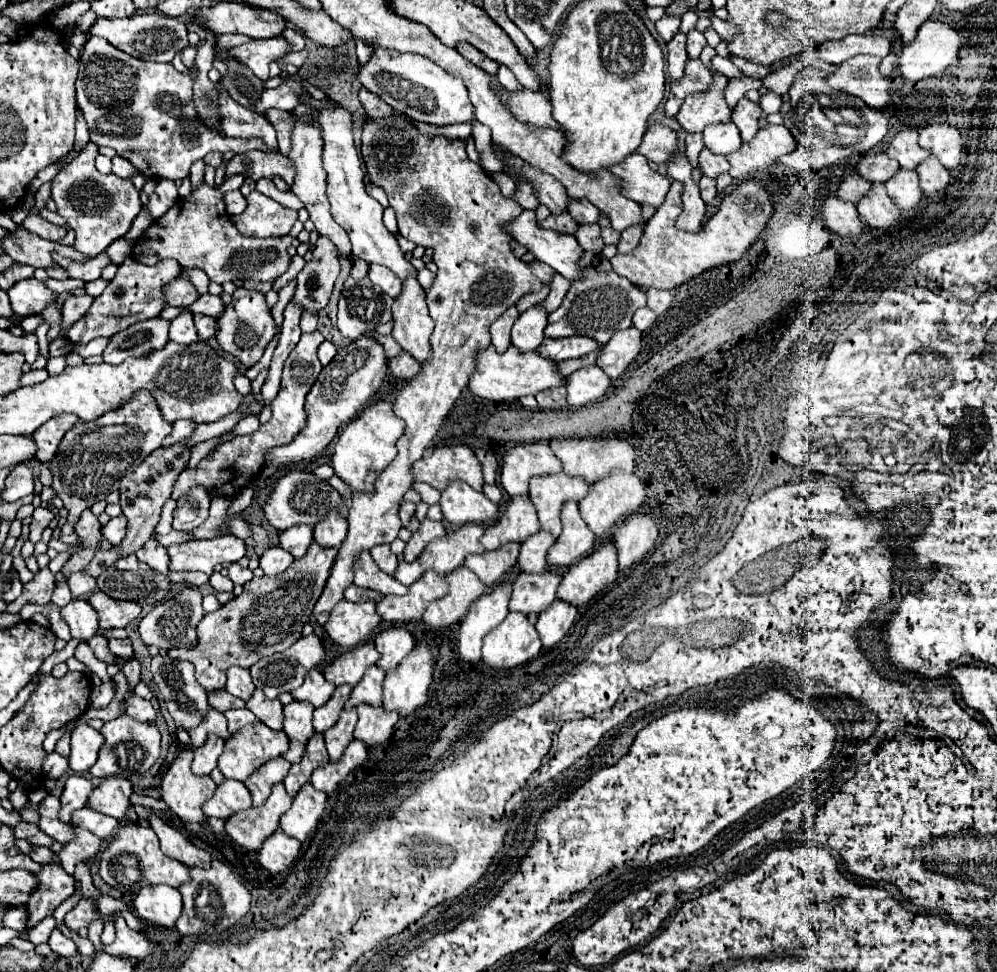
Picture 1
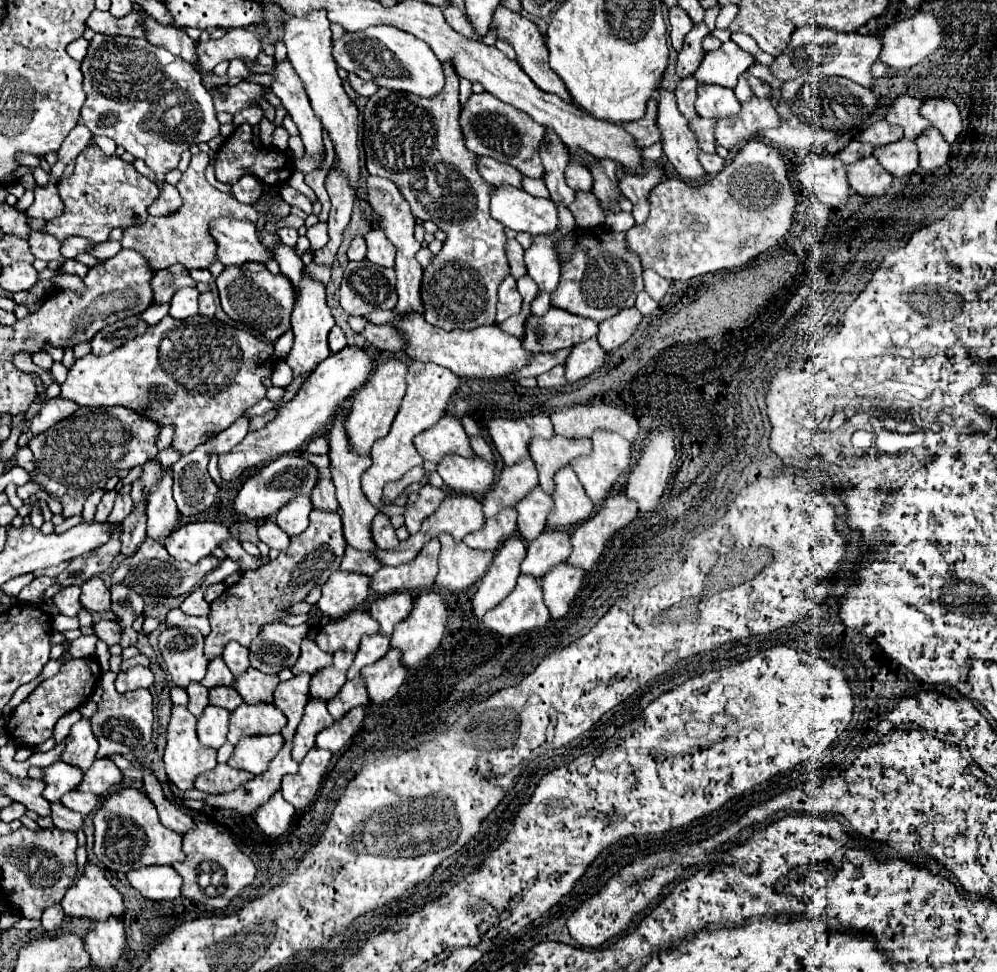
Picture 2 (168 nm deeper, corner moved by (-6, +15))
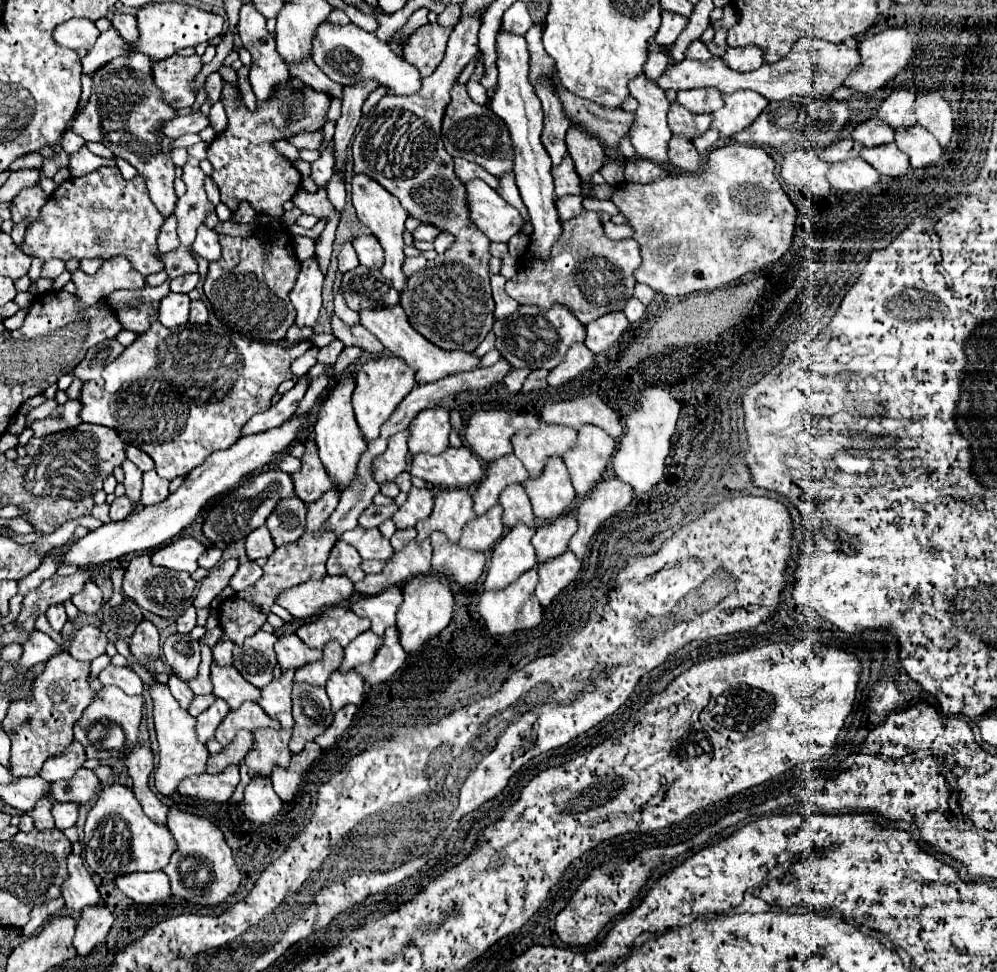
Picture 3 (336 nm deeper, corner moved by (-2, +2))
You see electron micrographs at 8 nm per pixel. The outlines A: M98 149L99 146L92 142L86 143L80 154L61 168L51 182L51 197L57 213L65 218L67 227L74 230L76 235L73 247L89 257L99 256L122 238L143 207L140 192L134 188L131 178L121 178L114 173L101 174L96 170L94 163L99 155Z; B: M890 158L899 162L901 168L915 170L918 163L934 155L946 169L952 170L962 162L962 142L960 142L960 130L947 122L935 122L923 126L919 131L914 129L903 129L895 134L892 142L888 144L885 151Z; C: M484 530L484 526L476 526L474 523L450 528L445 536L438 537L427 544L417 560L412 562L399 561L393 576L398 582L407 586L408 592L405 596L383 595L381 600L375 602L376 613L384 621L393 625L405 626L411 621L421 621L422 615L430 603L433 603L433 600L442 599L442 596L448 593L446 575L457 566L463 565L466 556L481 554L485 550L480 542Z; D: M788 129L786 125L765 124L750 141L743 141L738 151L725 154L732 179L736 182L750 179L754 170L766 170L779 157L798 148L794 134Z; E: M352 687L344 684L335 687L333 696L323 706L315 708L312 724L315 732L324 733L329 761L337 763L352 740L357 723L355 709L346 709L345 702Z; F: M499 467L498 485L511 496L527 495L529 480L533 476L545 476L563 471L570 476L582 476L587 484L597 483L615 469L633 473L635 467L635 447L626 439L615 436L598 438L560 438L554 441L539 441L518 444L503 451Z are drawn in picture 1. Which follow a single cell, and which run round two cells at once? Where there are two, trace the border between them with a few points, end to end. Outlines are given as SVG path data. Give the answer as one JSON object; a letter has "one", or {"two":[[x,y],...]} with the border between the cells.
{"A":"one","B":{"two":[[919,131],[918,142],[931,154]]},"C":{"two":[[444,577],[440,576],[432,568],[429,568],[407,587]]},"D":"one","E":{"two":[[344,706],[336,722],[323,732]]},"F":{"two":[[549,441],[549,447],[561,463],[563,470]]}}

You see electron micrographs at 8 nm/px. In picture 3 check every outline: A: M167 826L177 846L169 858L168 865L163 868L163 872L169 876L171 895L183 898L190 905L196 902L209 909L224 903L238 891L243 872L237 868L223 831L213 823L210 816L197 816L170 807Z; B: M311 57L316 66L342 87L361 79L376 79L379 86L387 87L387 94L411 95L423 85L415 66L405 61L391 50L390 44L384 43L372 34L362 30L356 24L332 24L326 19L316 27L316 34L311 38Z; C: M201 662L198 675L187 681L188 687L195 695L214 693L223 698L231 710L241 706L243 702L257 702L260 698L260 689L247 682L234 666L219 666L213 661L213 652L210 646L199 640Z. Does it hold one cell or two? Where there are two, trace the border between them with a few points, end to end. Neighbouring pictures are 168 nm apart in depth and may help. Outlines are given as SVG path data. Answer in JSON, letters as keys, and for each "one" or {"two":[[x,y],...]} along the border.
{"A":"one","B":"one","C":{"two":[[213,661],[210,664],[210,680],[213,692]]}}

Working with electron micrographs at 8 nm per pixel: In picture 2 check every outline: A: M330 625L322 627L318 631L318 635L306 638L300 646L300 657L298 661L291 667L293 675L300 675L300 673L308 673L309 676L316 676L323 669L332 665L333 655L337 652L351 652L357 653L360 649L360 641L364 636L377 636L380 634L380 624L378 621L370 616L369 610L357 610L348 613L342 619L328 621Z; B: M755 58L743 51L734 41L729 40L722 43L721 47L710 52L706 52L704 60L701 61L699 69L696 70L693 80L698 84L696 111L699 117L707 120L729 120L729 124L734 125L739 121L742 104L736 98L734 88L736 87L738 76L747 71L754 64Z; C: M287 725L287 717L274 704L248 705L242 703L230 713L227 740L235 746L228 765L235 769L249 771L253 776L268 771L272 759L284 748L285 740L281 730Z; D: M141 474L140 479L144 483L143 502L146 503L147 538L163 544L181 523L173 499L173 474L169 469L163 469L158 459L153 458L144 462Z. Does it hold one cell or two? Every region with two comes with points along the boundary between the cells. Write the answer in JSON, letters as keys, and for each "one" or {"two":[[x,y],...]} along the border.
{"A":{"two":[[313,637],[312,639],[323,650],[332,655]]},"B":{"two":[[698,84],[717,84],[732,90]]},"C":{"two":[[280,733],[247,736],[235,746]]},"D":{"two":[[163,469],[162,478],[147,497],[146,502]]}}

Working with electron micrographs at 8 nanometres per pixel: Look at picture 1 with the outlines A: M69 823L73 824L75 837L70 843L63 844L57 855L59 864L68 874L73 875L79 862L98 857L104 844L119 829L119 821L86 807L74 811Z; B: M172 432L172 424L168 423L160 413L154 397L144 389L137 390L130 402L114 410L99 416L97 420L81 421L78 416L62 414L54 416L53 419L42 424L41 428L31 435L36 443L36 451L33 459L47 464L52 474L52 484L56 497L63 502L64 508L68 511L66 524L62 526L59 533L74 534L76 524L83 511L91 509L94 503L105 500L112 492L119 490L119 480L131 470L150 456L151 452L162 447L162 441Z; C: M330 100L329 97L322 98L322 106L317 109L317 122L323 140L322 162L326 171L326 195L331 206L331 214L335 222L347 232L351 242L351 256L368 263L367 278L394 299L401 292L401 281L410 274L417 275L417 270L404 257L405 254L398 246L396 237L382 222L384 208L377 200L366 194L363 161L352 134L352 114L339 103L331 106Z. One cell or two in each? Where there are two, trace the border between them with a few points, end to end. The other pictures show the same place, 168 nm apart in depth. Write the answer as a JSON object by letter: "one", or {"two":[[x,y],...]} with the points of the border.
{"A":{"two":[[73,826],[81,826],[105,842]]},"B":{"two":[[80,421],[61,438],[57,445],[56,454],[45,463]]},"C":{"two":[[368,264],[378,263],[385,265],[400,281]]}}

